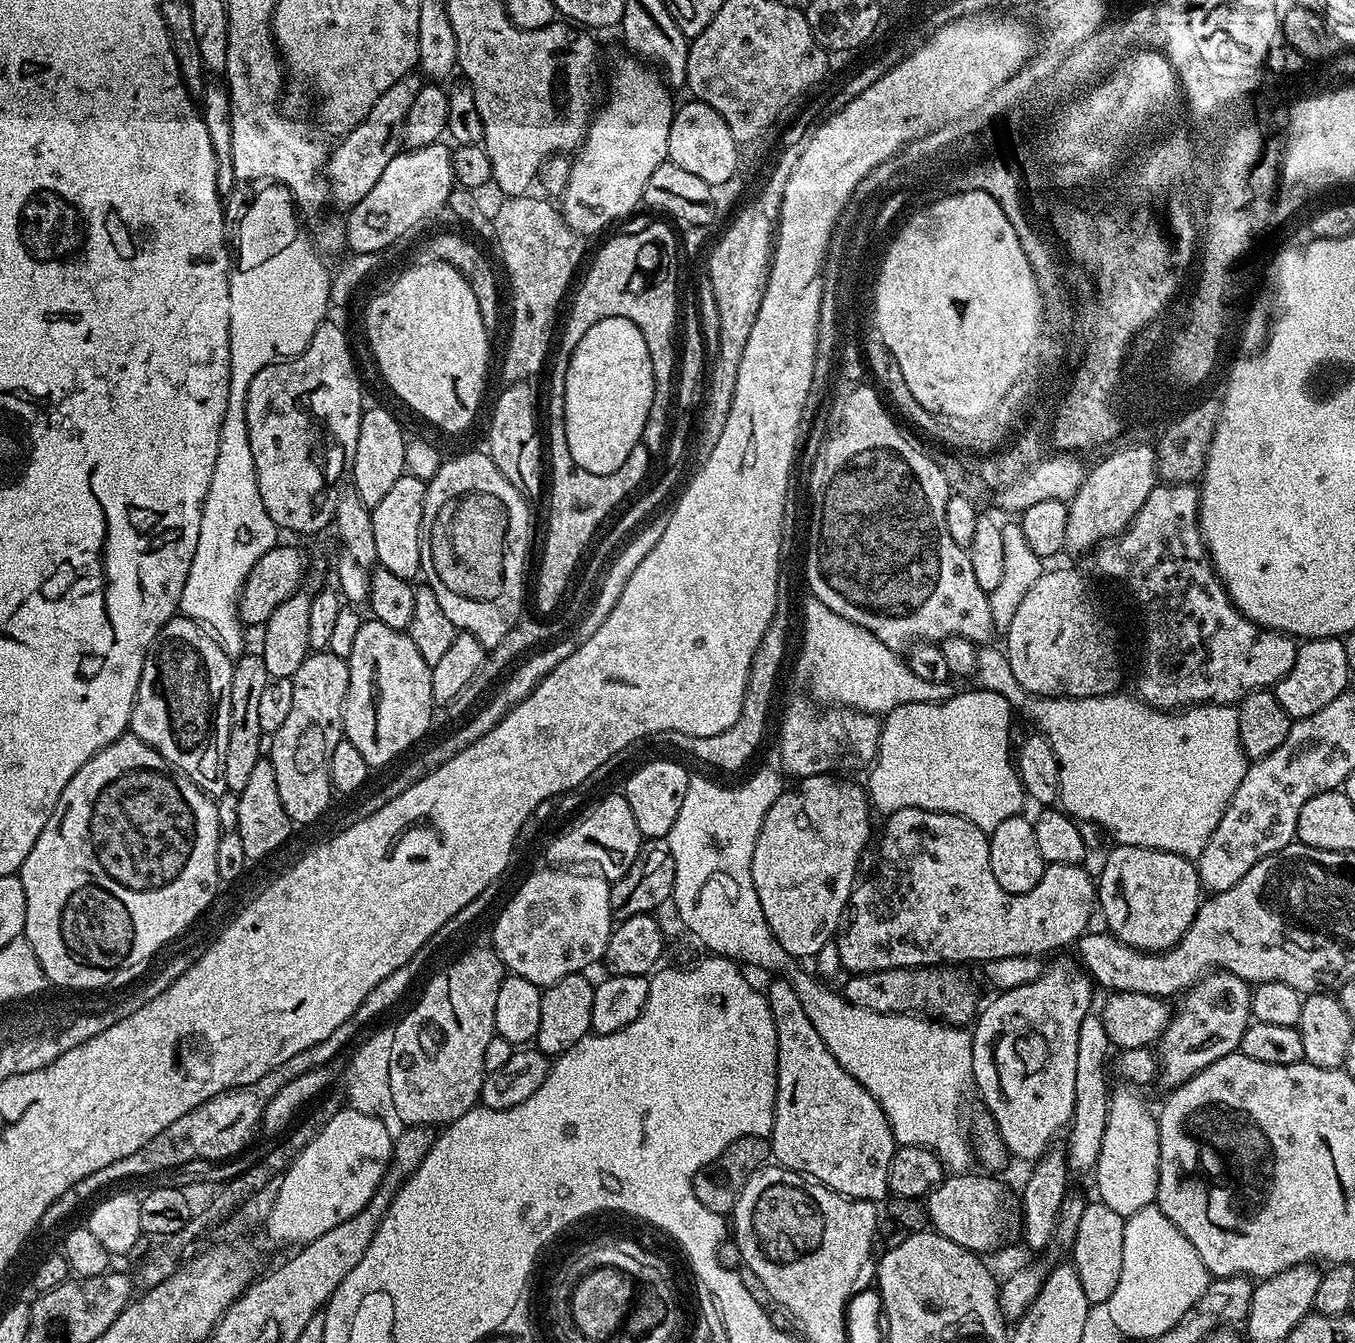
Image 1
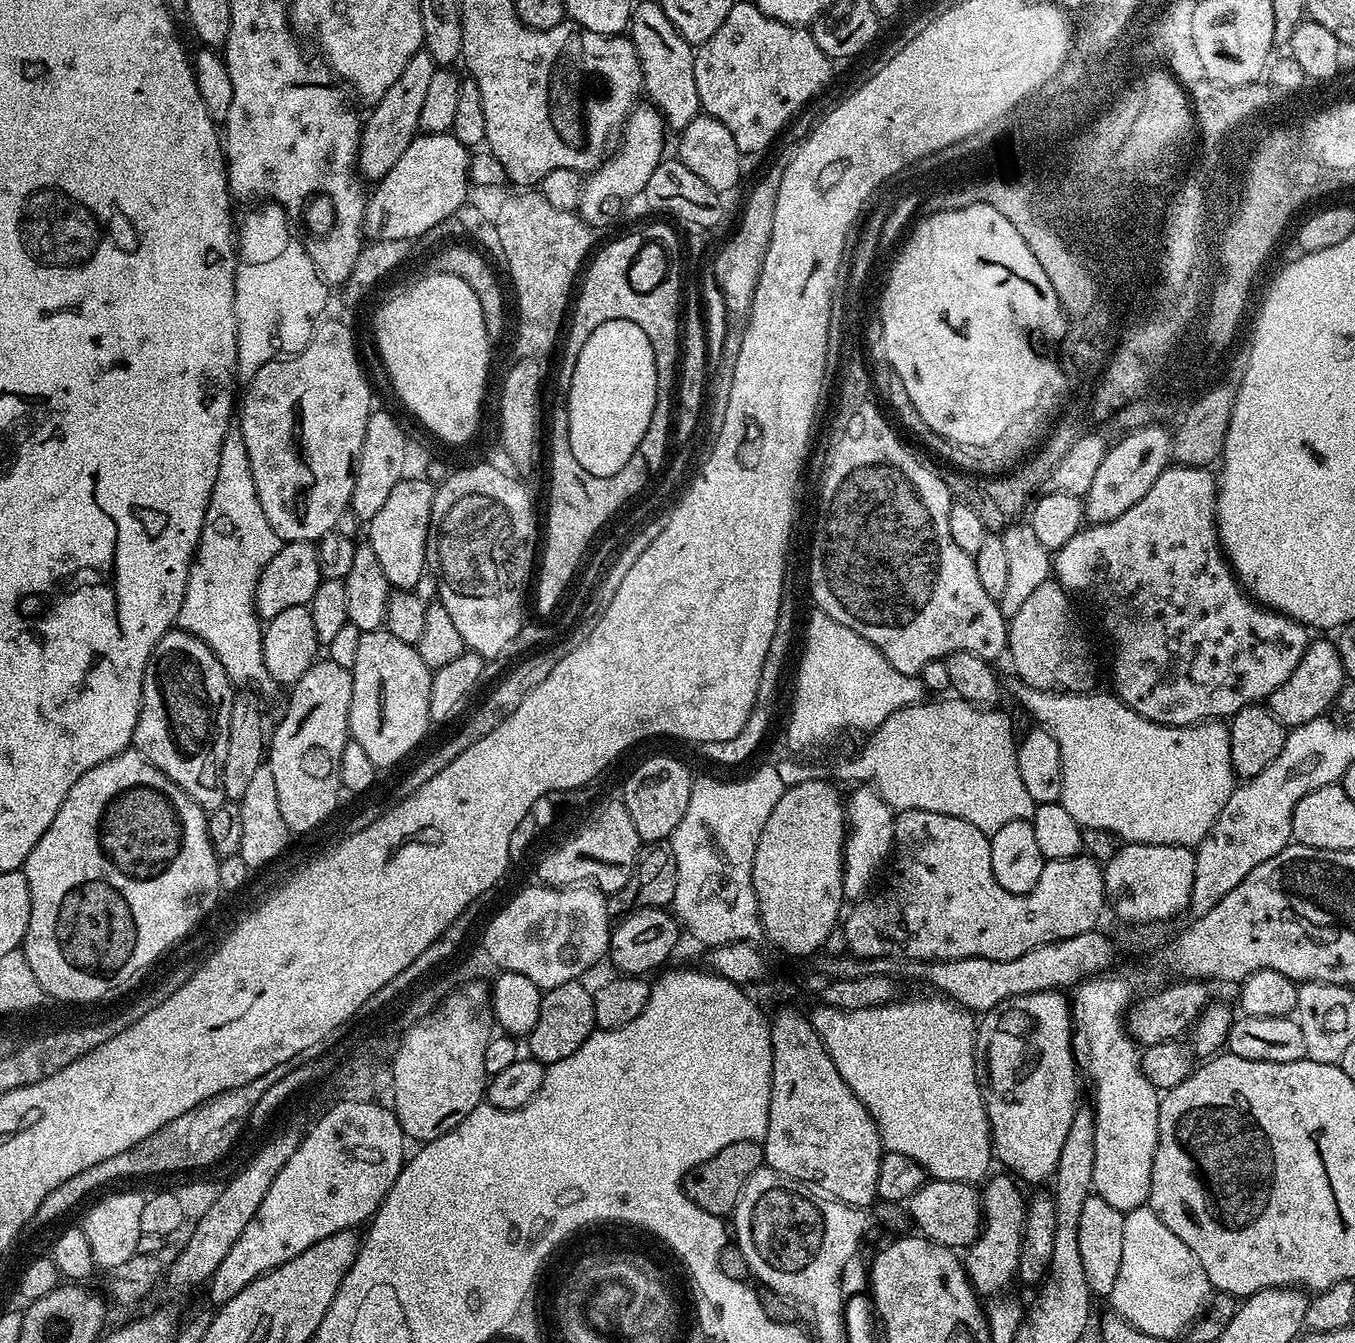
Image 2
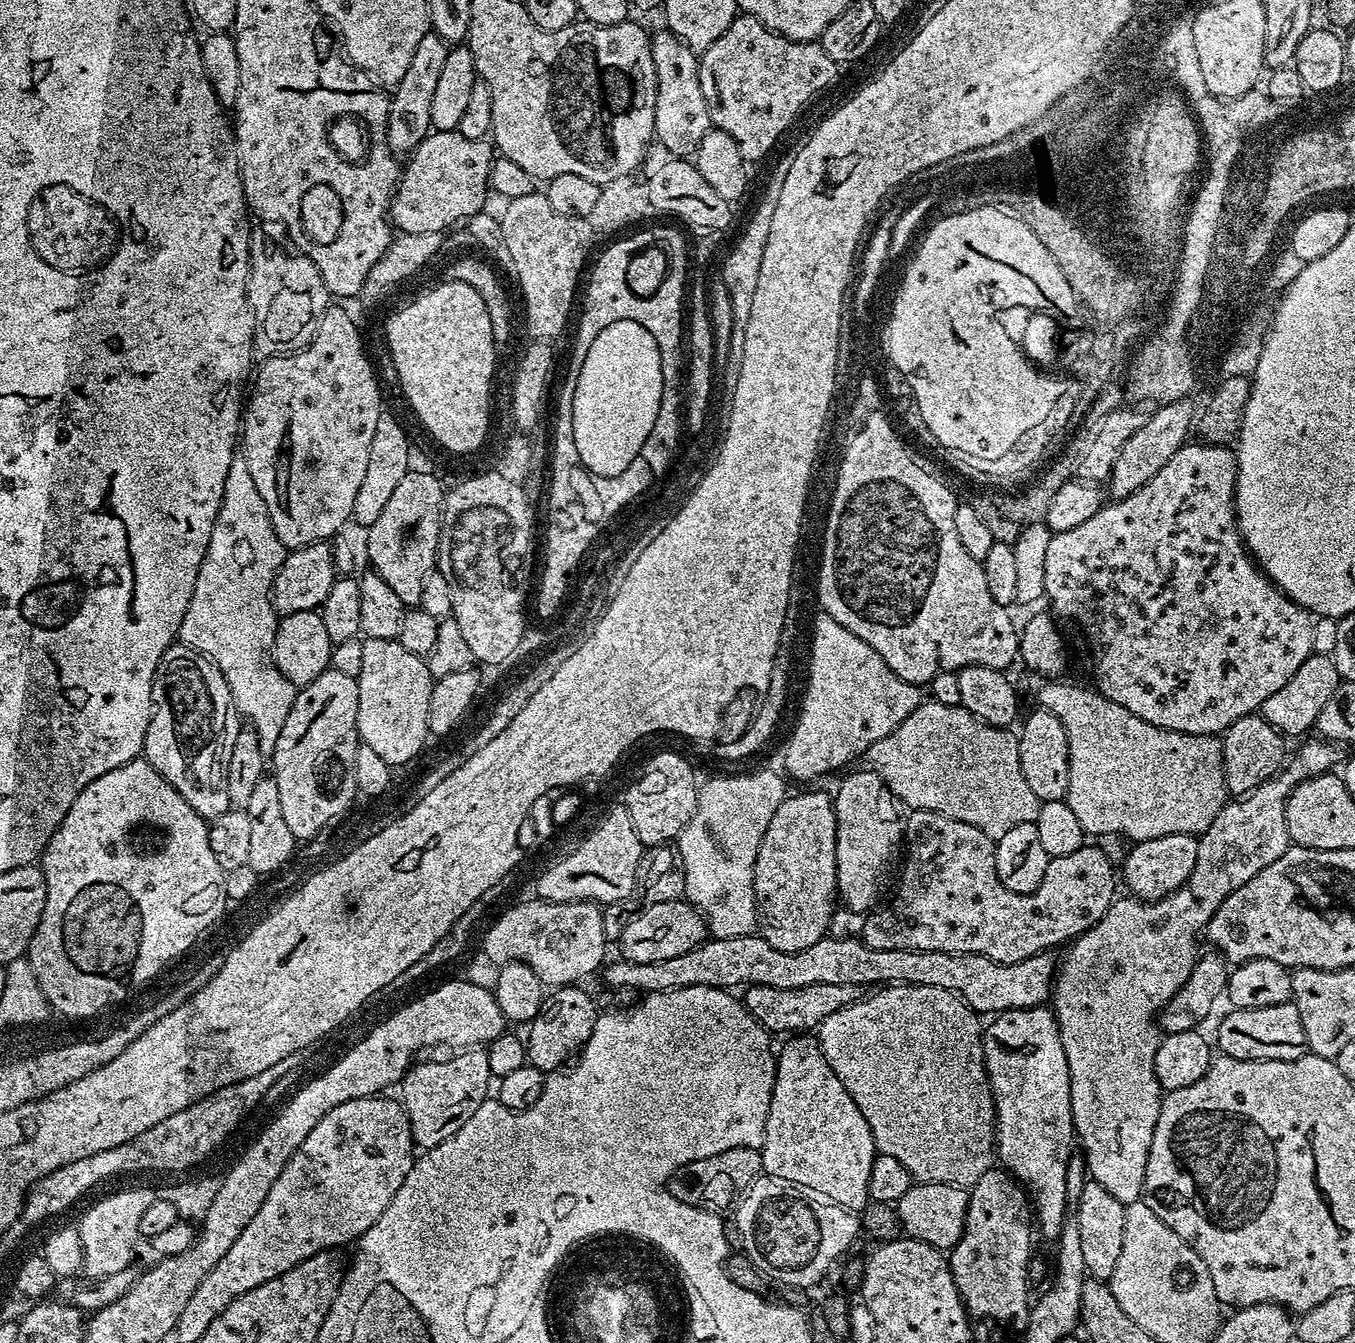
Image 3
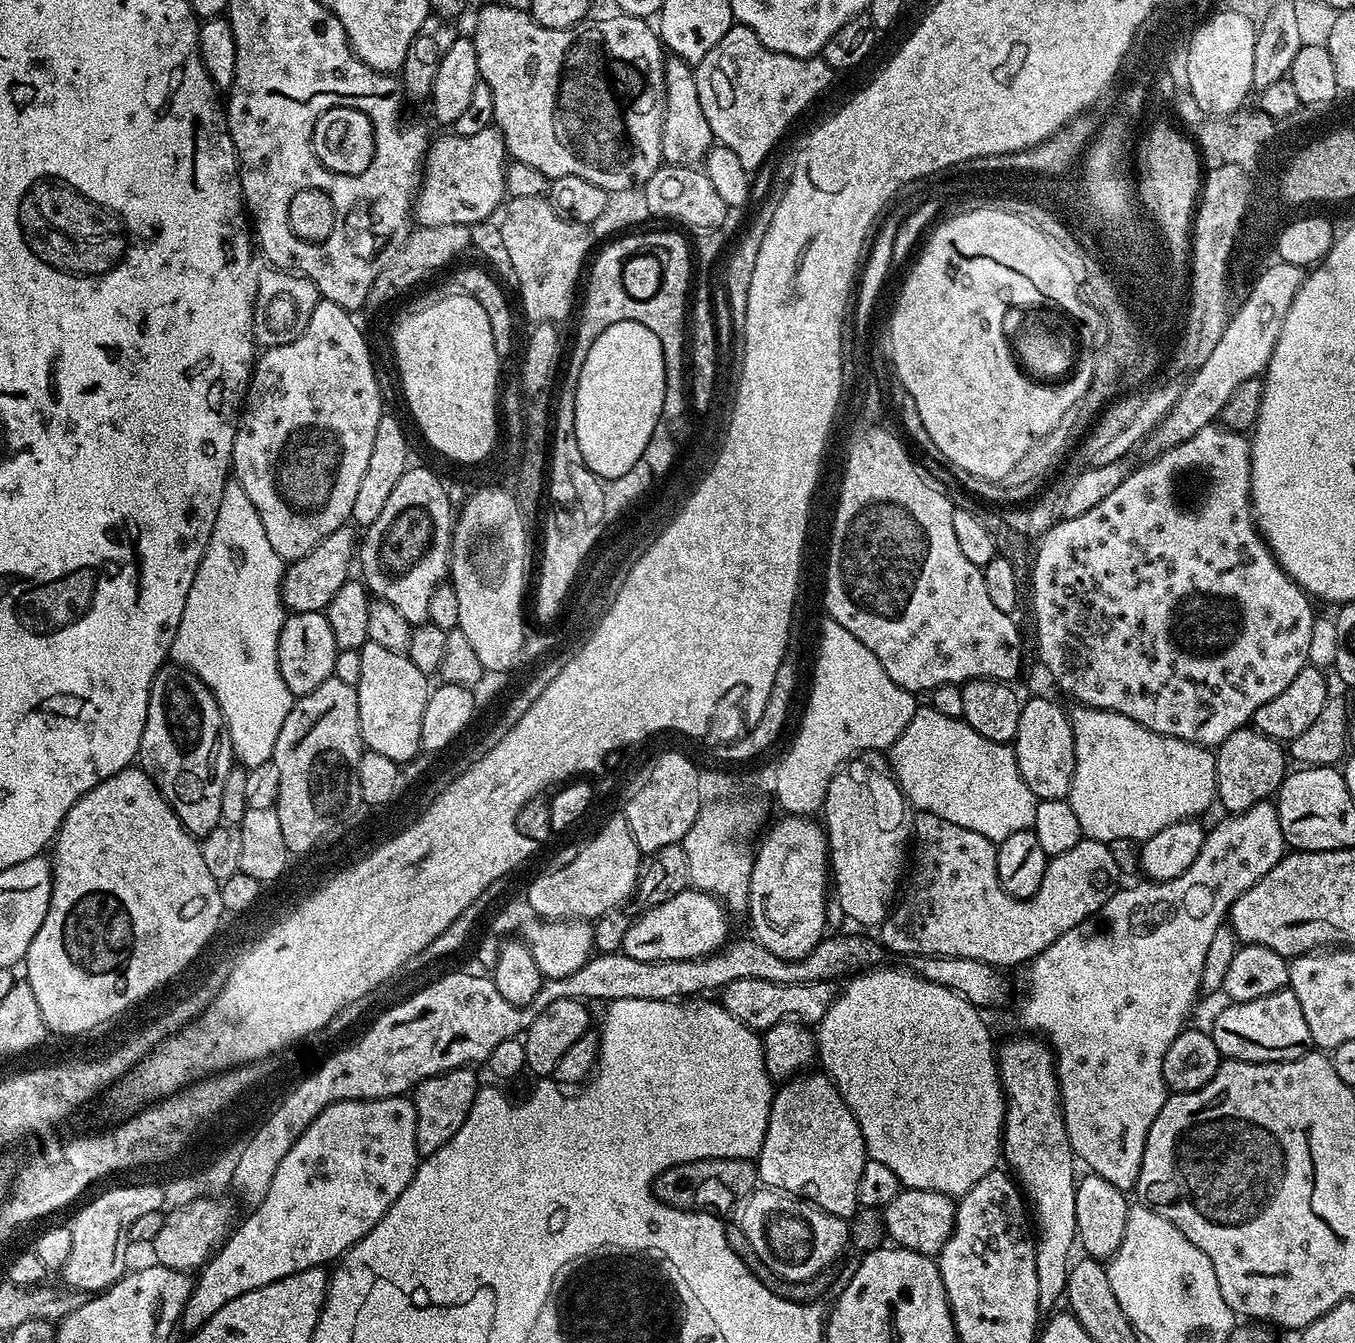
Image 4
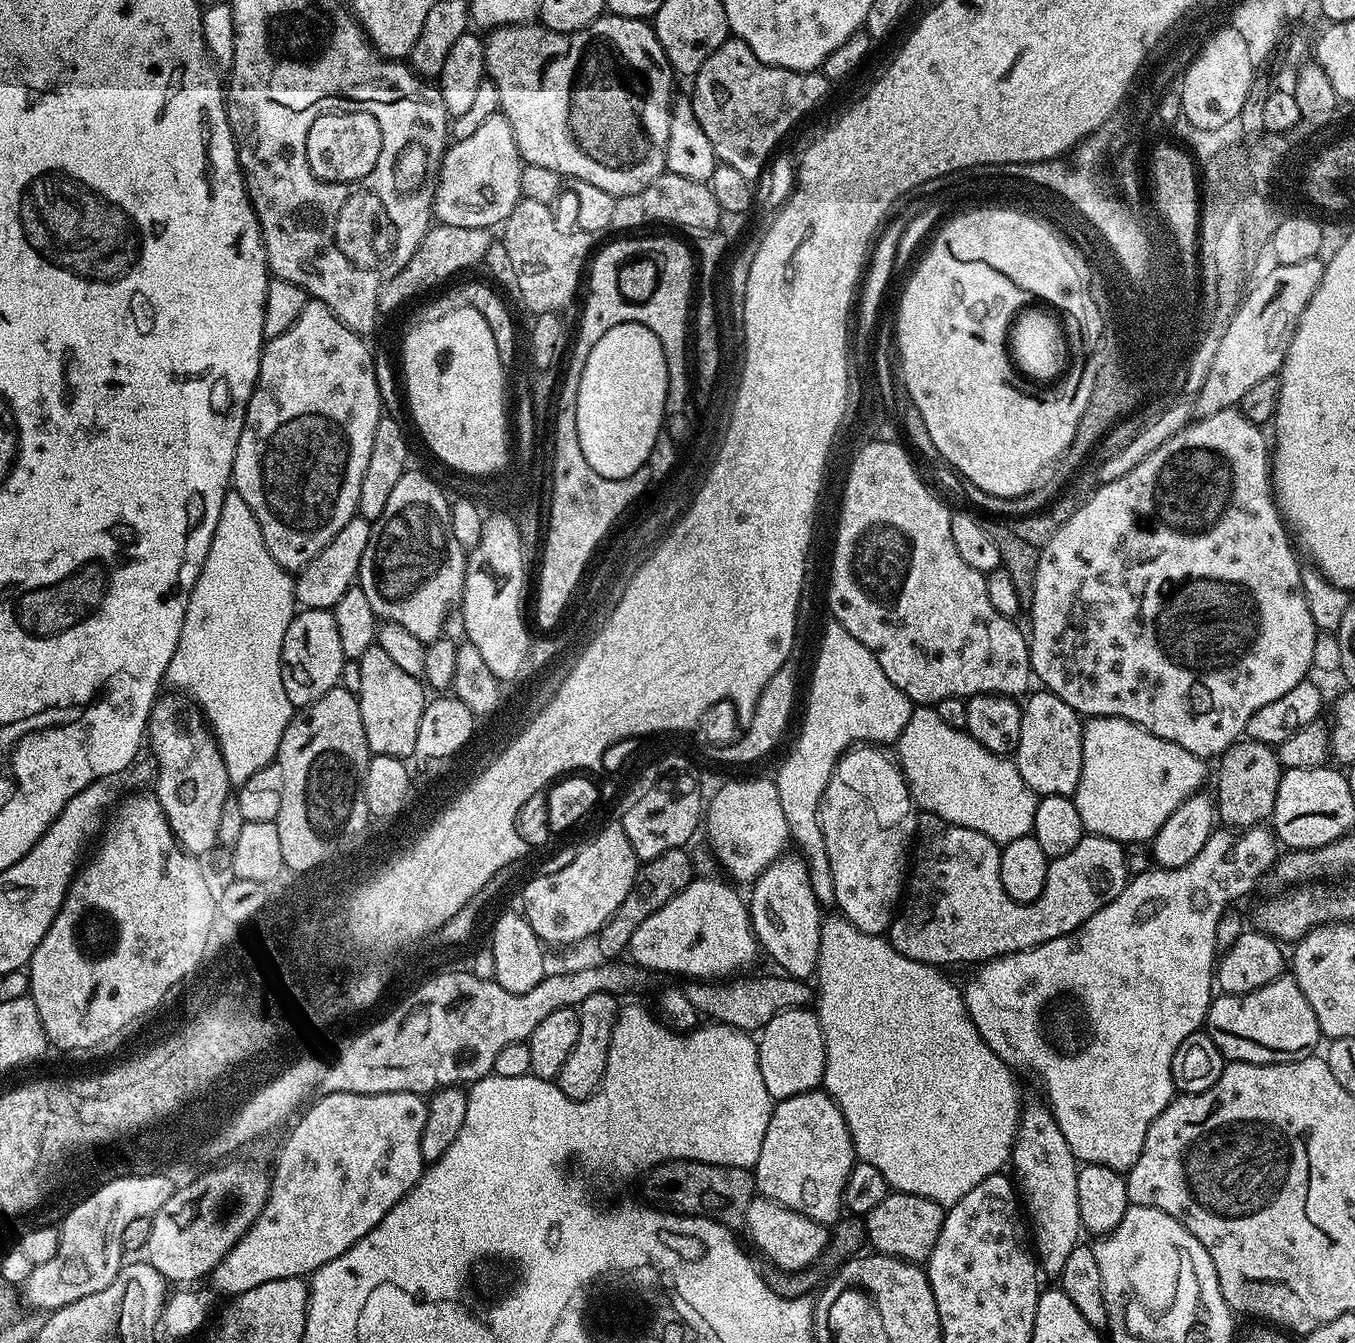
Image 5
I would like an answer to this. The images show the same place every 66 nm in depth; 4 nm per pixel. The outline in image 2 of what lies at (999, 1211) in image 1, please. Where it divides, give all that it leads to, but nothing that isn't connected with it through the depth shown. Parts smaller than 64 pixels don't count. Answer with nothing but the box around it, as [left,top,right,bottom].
[906,1179,982,1250]

